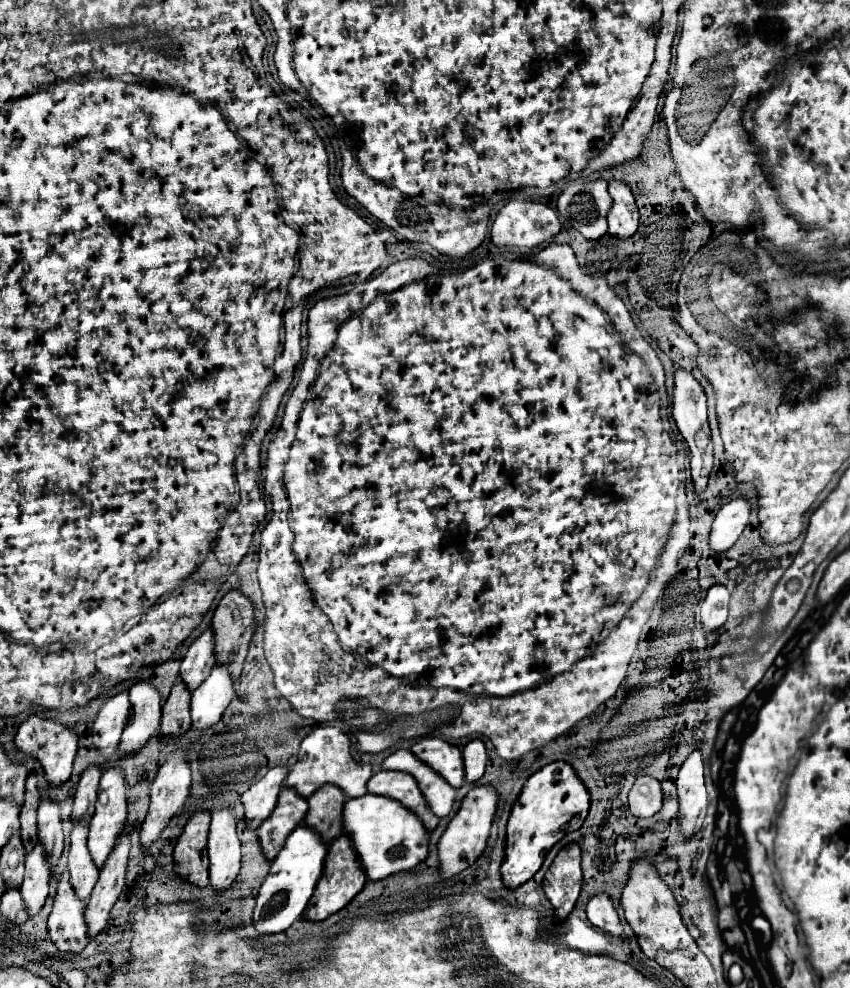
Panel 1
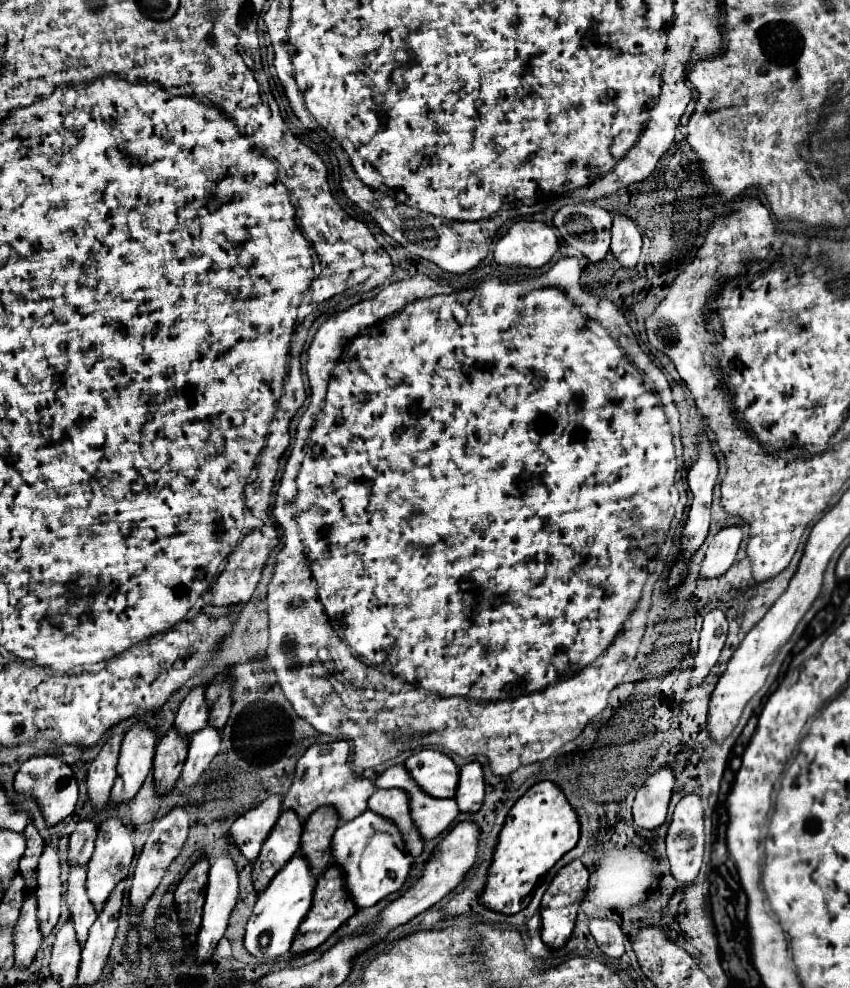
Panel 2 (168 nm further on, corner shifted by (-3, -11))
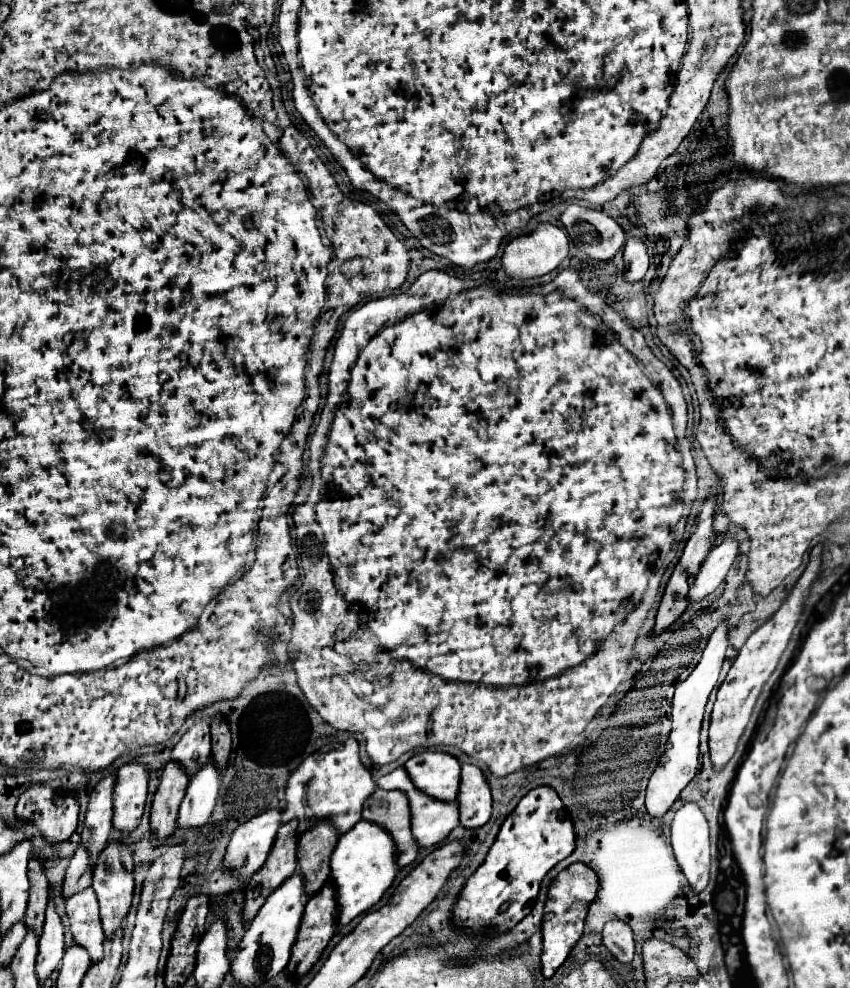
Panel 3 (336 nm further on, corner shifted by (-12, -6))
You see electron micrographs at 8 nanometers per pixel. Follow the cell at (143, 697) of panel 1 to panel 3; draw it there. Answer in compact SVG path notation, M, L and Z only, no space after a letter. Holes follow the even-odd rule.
M130 760L118 768L116 788L114 788L114 828L122 832L132 832L144 810L148 792L148 768L144 762Z

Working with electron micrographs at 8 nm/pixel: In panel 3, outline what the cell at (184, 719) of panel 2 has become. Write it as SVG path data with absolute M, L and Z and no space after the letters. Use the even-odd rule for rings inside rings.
M196 720L196 724L184 732L180 742L172 750L172 758L180 762L188 776L192 776L210 756L210 726L206 720Z

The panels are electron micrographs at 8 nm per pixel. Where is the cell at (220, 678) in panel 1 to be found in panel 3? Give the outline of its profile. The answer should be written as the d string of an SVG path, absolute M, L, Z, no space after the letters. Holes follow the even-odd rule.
M208 758L206 766L200 766L198 772L192 774L190 784L186 788L186 796L180 804L180 812L178 812L178 826L180 828L198 828L204 826L212 814L216 796L218 796L218 786L220 786L220 770L218 766L214 766L214 758Z

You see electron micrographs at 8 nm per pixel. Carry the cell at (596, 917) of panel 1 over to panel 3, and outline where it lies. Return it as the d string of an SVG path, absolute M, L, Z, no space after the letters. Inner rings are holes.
M610 920L604 924L602 930L602 942L620 962L628 964L634 956L634 936L626 922L622 920Z

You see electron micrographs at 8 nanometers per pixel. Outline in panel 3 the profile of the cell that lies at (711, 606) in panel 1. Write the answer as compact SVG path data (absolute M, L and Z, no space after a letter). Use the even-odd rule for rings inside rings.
M722 622L708 638L708 644L702 652L698 666L692 670L692 674L682 684L676 686L674 702L672 702L670 738L668 738L666 750L664 750L656 770L650 776L648 788L646 788L646 808L652 818L662 818L670 810L670 806L676 802L680 792L688 786L688 782L694 778L694 774L698 770L698 734L700 734L700 724L702 724L702 716L704 716L704 706L706 706L706 700L708 700L712 688L718 684L726 648L728 648L728 626L726 626L726 622Z

